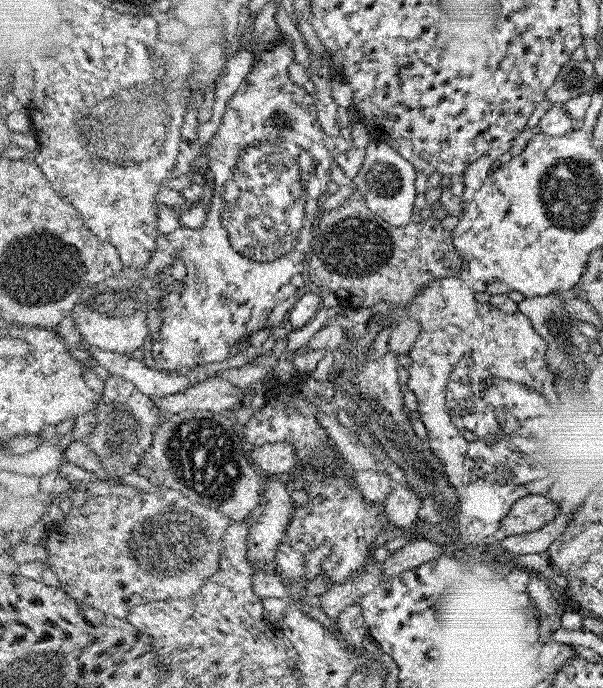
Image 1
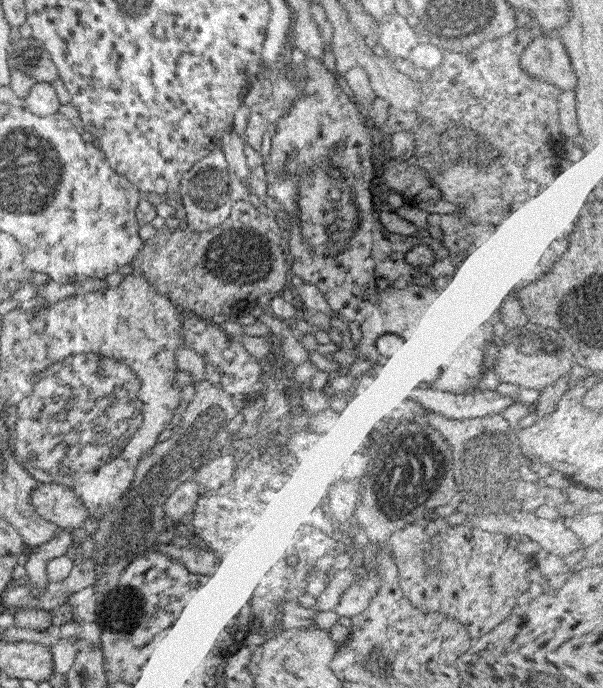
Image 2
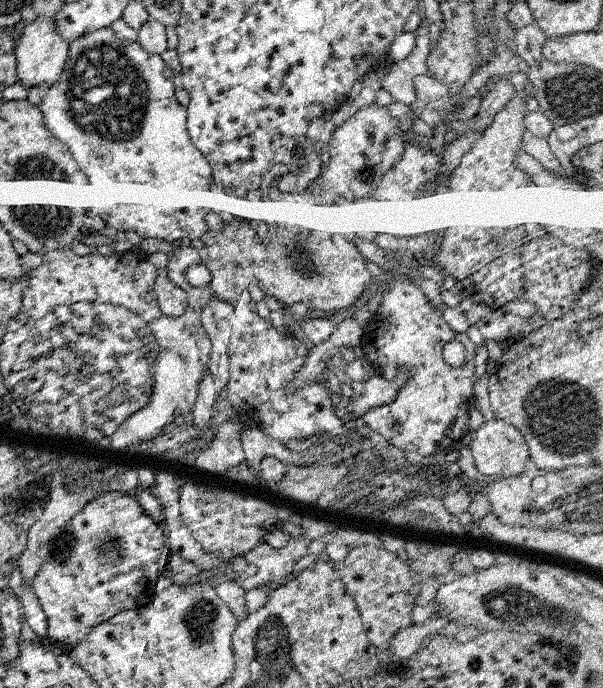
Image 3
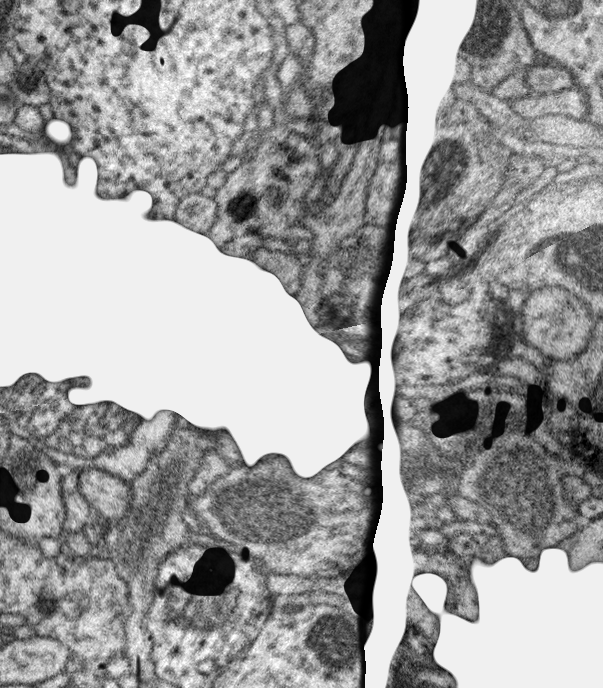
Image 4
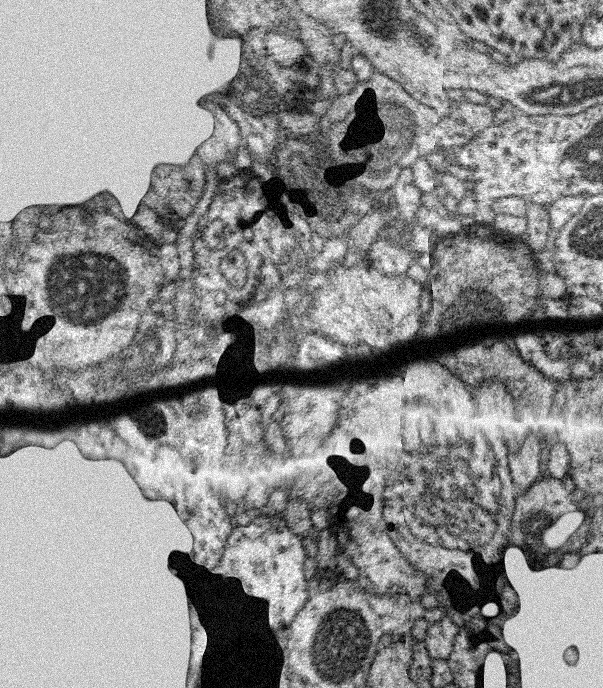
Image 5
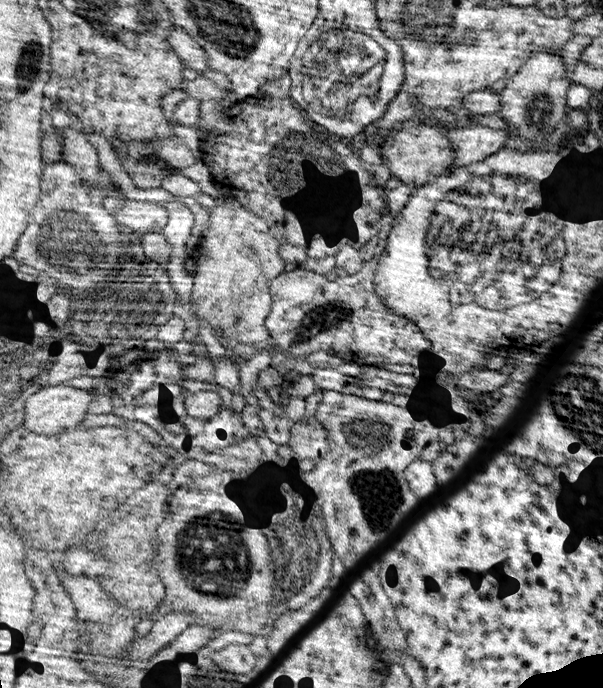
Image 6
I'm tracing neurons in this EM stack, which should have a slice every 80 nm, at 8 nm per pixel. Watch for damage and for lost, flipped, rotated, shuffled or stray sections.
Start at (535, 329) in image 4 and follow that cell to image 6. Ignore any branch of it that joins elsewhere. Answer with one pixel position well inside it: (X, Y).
(54, 408)

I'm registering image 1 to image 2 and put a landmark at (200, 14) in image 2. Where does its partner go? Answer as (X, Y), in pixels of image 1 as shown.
(388, 10)

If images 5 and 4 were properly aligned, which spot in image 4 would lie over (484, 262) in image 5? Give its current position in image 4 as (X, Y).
(348, 537)

